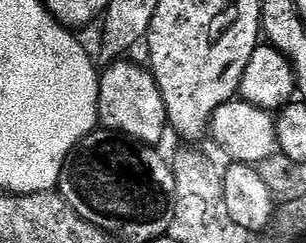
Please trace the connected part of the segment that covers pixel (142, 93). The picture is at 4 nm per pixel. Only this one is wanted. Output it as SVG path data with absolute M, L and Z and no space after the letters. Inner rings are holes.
M117 60L101 70L98 79L98 120L101 128L127 133L135 137L130 138L135 142L154 141L162 133L158 125L163 127L167 124L161 91L150 71L128 60Z

